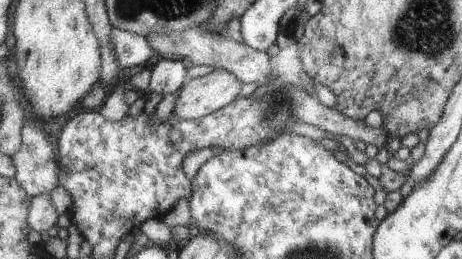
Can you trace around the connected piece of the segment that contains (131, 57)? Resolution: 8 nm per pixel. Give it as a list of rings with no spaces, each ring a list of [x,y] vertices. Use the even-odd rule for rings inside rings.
[[[115,26],[112,28],[112,35],[112,41],[117,55],[117,62],[121,68],[129,68],[131,70],[142,68],[145,64],[153,60],[153,56],[157,53],[156,50],[148,43],[146,36],[132,33],[131,31],[123,30]]]

